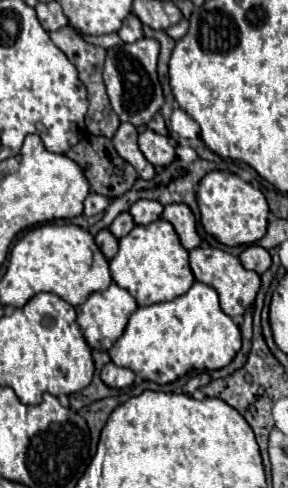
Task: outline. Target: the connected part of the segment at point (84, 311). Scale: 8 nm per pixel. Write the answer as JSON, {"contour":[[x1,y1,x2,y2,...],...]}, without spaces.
{"contour":[[113,282,107,290,91,294,87,302,77,306,77,324,83,328,83,336,91,348,109,350,115,344,115,340,123,334,133,310,137,310,135,298,125,288,121,288]]}

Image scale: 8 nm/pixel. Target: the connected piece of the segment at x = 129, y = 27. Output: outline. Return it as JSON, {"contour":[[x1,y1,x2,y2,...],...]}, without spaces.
{"contour":[[129,16,129,18,125,18,123,20,123,26,121,26,121,30,117,32,119,34,119,38,123,40,123,42,135,42,135,40,139,40,139,38,143,38,143,30,141,30,141,22,139,22,139,18,137,16]]}

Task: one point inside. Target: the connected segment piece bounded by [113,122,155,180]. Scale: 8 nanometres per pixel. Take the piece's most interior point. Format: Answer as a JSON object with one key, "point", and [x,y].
{"point":[125,141]}

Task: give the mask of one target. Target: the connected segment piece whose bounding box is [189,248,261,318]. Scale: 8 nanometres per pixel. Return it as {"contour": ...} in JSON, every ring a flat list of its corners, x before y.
{"contour":[[195,248,189,252,189,262,191,262,191,270,195,274,195,280,217,290,219,300,221,300,221,308,231,318,241,316,245,312,245,308,249,308,255,302,255,296,261,286,261,278,257,272,243,268,243,264,237,256,223,252,219,248]]}

